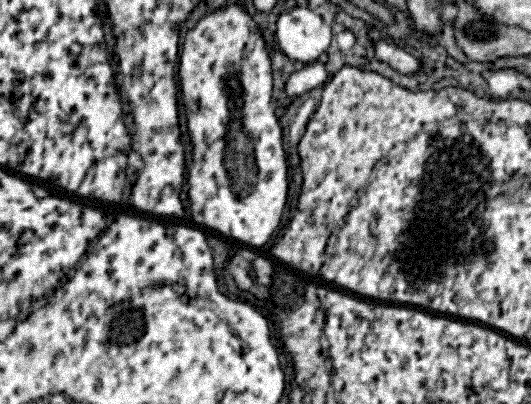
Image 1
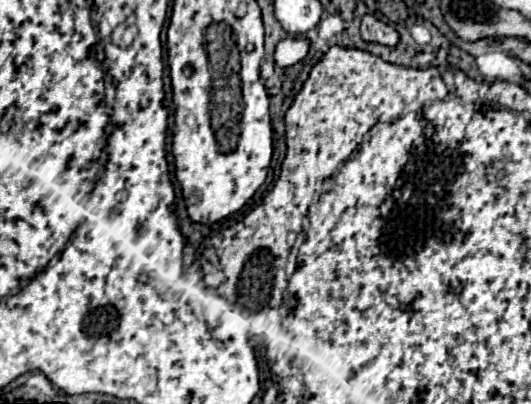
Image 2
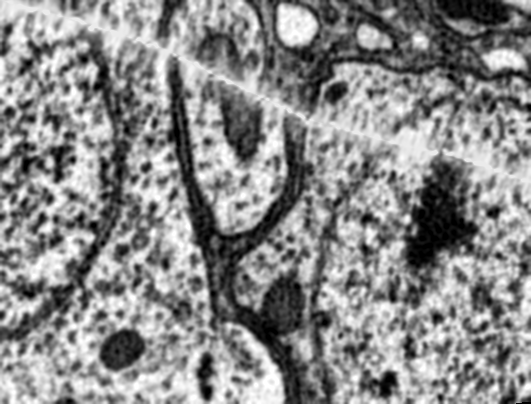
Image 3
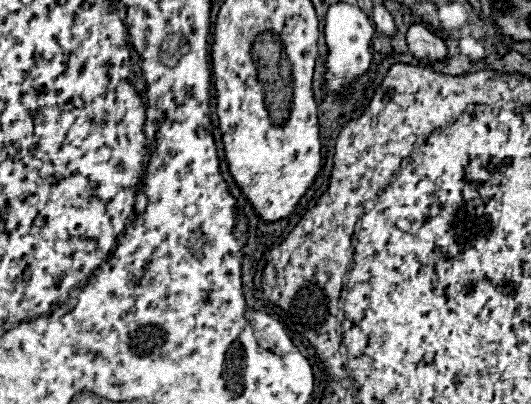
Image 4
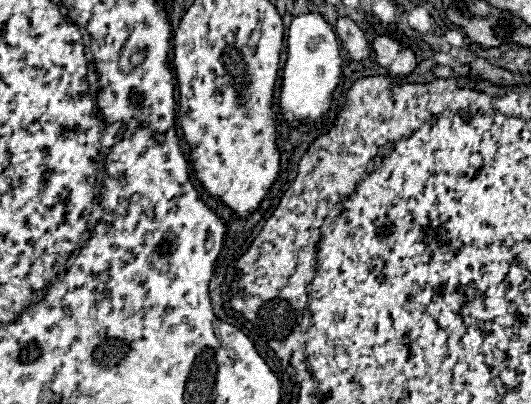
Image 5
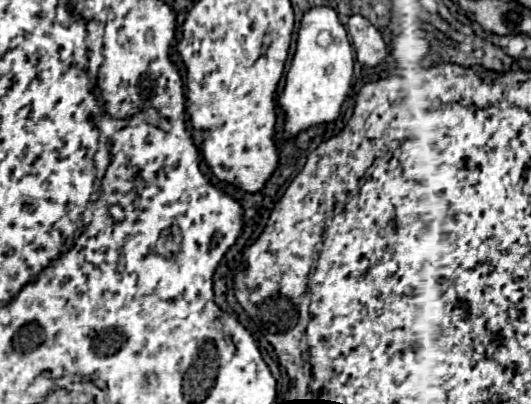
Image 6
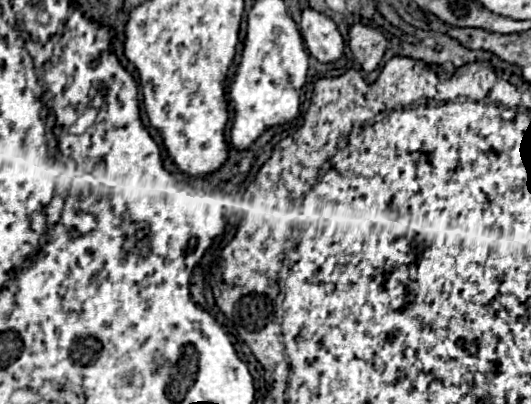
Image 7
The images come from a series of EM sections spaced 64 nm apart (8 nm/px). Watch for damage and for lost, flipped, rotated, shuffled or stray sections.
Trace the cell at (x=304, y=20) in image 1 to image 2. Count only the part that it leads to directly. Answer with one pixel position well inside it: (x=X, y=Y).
(x=295, y=11)

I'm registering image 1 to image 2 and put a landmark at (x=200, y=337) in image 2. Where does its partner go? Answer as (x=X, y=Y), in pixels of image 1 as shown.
(x=224, y=339)

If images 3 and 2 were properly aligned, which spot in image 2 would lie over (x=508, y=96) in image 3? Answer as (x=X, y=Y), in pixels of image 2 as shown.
(x=505, y=102)

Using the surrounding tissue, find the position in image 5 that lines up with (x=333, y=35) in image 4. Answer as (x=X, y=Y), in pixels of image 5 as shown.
(x=298, y=43)

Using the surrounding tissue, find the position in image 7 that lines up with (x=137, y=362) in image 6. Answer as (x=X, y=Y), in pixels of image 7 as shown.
(x=116, y=366)

